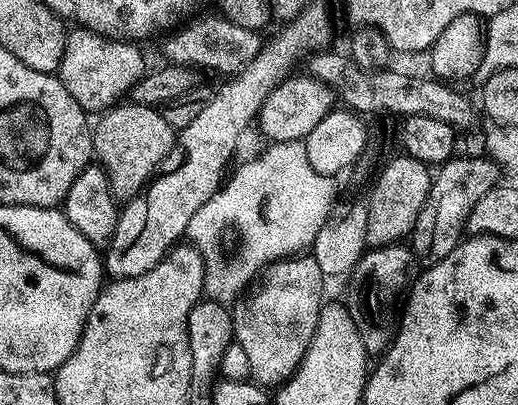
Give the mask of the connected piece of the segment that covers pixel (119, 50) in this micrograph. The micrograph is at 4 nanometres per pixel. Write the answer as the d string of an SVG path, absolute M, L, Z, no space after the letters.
M74 26L65 36L60 81L85 112L104 112L122 100L147 73L145 55L137 47L140 46L136 42L103 35L89 27Z

